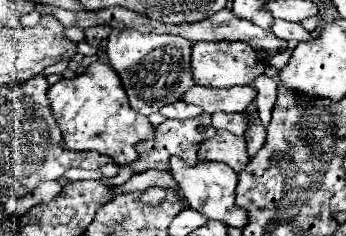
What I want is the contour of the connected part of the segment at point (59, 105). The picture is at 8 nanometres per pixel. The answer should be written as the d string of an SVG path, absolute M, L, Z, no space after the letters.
M93 62L87 70L71 80L59 80L47 90L51 112L61 128L61 146L69 150L95 150L109 156L117 166L137 160L135 144L153 136L153 126L143 120L127 102L123 84L109 64Z

